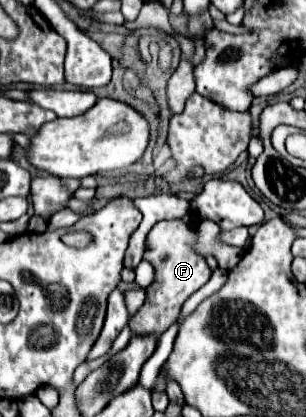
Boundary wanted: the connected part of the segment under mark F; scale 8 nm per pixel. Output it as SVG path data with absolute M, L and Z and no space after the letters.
M181 219L159 221L149 231L145 259L153 265L155 279L145 289L145 293L147 293L145 303L129 321L133 335L157 335L159 337L165 329L169 329L177 321L181 307L189 299L189 295L195 293L199 287L203 287L209 281L213 271L205 263L205 257L201 257L195 251L195 241L197 241L195 229L189 227Z

